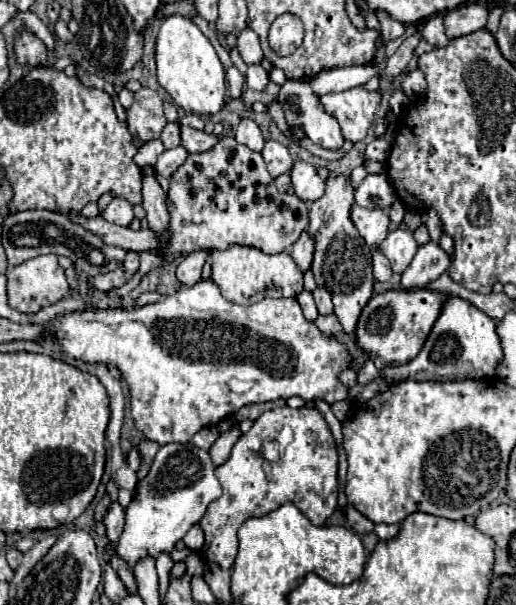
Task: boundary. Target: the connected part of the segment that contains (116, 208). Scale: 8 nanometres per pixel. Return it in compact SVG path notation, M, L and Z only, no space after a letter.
M120 196L112 198L112 202L104 208L102 212L102 218L108 220L108 222L114 222L118 226L128 226L134 218L134 212L132 212L132 204Z

